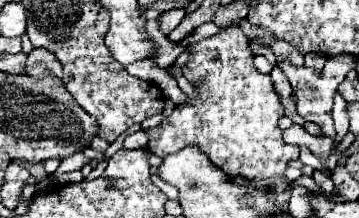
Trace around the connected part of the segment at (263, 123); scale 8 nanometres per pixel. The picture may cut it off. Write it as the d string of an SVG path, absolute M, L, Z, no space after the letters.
M228 26L222 34L192 42L186 46L186 52L190 58L182 66L182 74L194 86L198 98L188 98L158 126L146 128L146 148L162 158L180 151L186 144L200 144L212 162L230 176L242 176L250 188L256 188L262 180L276 180L264 186L266 194L282 194L288 188L282 176L288 162L298 160L298 146L284 144L282 140L278 120L284 108L270 76L254 68L250 42L244 38L240 26Z

